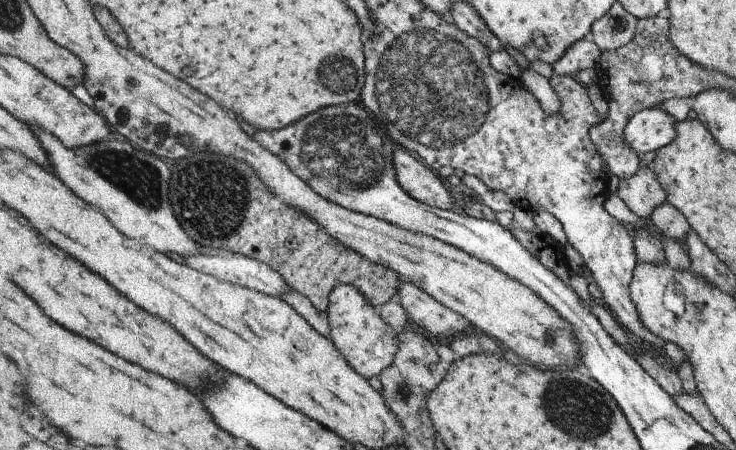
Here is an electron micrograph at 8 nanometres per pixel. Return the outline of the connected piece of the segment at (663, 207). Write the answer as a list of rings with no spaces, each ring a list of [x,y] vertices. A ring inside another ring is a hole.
[[[667,200],[656,206],[651,214],[651,219],[652,224],[657,228],[657,232],[660,232],[660,235],[664,236],[666,240],[685,238],[687,232],[691,229],[686,218],[682,216],[682,211],[679,211]]]

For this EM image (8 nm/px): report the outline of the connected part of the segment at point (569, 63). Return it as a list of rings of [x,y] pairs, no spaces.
[[[588,36],[577,40],[554,64],[554,74],[574,76],[585,68],[595,68],[600,60],[600,47]]]

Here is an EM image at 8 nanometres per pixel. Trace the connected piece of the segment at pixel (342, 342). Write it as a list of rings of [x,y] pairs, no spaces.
[[[354,285],[335,286],[329,294],[327,312],[330,340],[358,374],[369,380],[392,364],[398,350],[400,331],[384,322],[379,310],[368,304],[365,296]]]

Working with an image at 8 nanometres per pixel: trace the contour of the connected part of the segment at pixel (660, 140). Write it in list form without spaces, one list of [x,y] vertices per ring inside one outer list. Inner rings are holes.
[[[662,107],[637,112],[625,128],[625,141],[642,156],[670,144],[677,135],[675,118]]]

